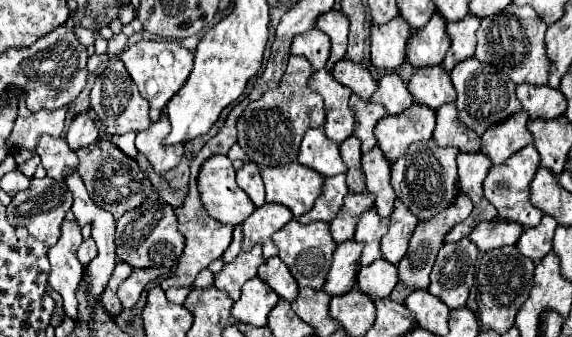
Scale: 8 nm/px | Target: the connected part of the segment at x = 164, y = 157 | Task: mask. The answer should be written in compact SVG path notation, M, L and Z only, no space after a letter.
M161 114L157 122L151 122L151 126L137 134L135 146L137 150L153 164L157 174L165 174L167 170L175 168L183 156L183 146L165 146L163 140L169 134L169 118L167 114Z

